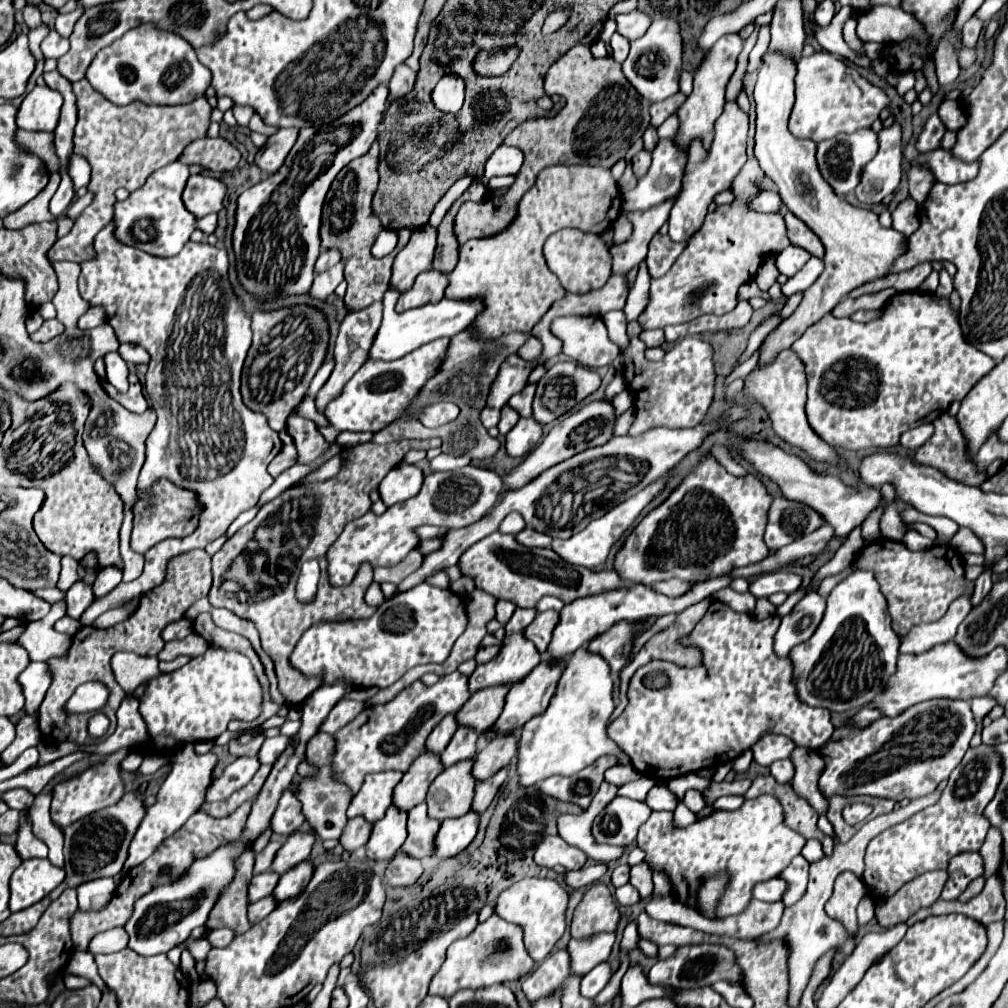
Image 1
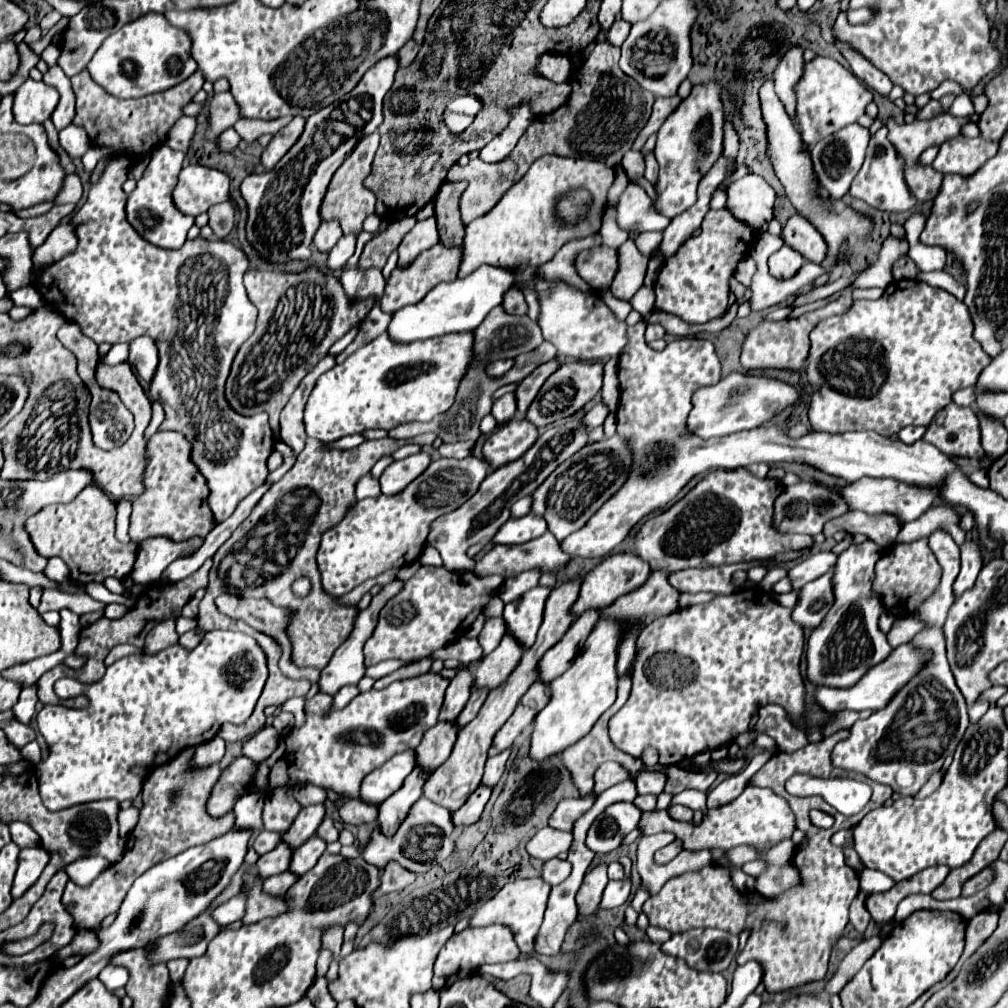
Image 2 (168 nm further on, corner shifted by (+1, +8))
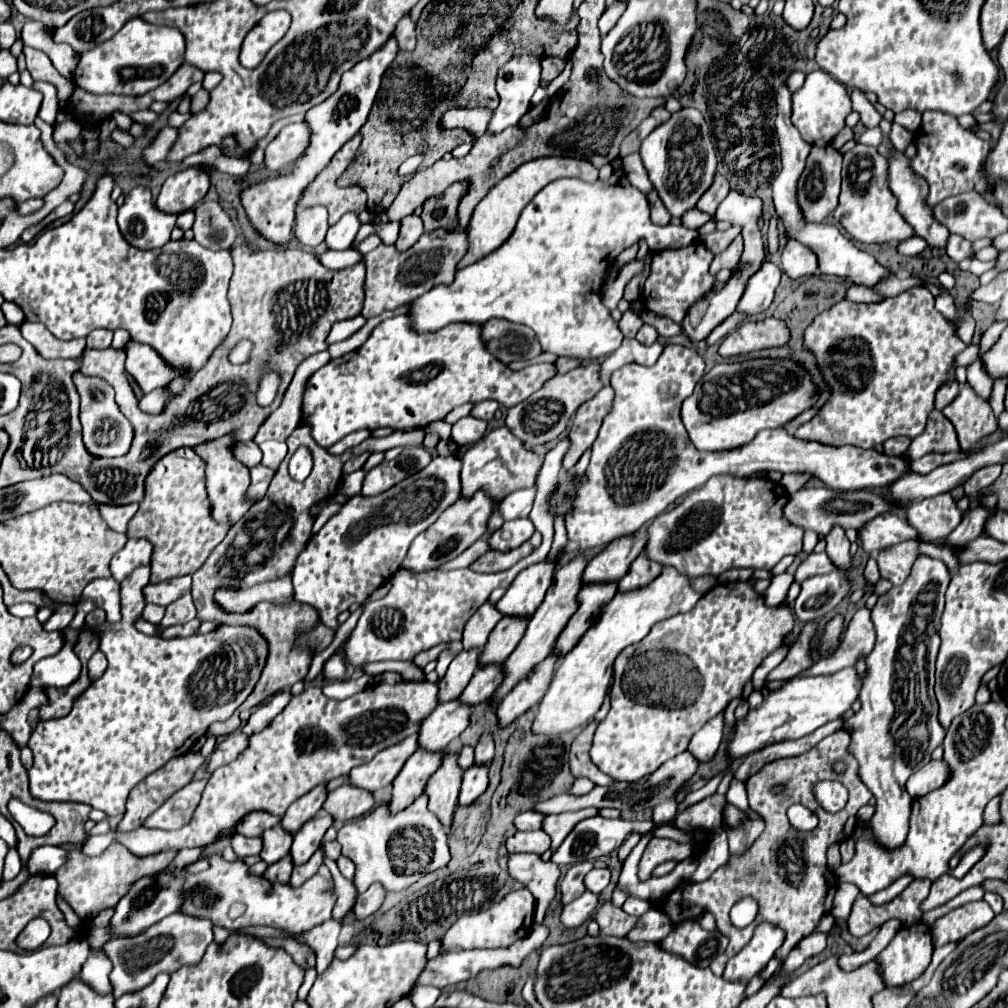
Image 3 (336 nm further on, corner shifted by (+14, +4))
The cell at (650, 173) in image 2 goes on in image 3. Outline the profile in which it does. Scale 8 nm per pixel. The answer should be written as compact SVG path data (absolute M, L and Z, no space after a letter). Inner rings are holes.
M652 189L650 193L646 193L646 199L648 199L648 203L650 203L652 221L654 221L656 225L666 225L666 223L670 221L670 213L668 213L668 211L666 211L666 207L662 205L662 201L660 201L658 193Z

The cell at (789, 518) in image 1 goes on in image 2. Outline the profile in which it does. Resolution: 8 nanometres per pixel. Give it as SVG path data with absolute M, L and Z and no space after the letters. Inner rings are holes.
M801 481L793 487L787 487L775 501L775 525L779 531L787 533L807 533L807 535L819 535L823 533L823 525L835 517L841 517L849 511L847 501L837 489L813 483L813 481Z

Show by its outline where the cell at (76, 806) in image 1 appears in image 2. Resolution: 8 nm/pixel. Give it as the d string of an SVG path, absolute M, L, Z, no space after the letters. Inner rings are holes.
M209 631L203 637L203 641L195 649L191 649L191 651L177 643L177 645L165 647L165 649L161 649L159 653L153 653L153 655L139 653L139 655L127 655L127 657L115 661L111 667L107 667L107 673L105 673L105 677L101 681L91 683L91 685L83 685L81 693L89 699L87 707L83 707L83 709L69 709L69 707L63 707L63 705L45 705L37 713L39 733L45 737L47 745L49 745L49 757L35 765L35 773L37 773L37 779L39 779L39 793L41 793L41 799L43 799L45 807L49 811L61 811L61 809L67 809L67 807L73 807L73 805L79 805L79 803L97 801L97 799L117 799L117 801L129 799L129 801L133 801L139 795L139 791L143 787L143 779L145 779L141 775L135 775L133 767L139 765L145 771L151 771L151 769L155 769L159 765L171 761L183 749L195 747L199 743L205 743L205 741L213 739L223 723L241 725L253 713L253 707L255 707L255 703L257 703L257 699L259 699L259 695L263 691L265 681L267 681L267 657L263 655L263 649L249 635L235 633L235 631Z

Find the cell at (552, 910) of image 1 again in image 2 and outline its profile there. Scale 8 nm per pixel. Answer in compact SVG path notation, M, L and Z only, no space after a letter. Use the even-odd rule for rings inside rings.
M541 877L519 879L513 883L507 883L493 899L489 899L481 909L475 911L475 915L469 921L469 927L485 927L485 925L493 925L493 923L507 925L513 933L513 939L515 939L519 951L523 955L529 955L529 953L533 953L533 941L535 941L535 935L543 921L549 891L551 891L551 887L547 883L543 883Z

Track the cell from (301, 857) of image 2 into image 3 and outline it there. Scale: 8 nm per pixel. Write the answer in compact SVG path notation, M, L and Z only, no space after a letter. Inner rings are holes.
M318 815L308 823L304 823L304 827L294 835L294 843L290 849L290 857L294 865L306 863L318 851L320 841L330 825L332 825L332 819L328 815Z

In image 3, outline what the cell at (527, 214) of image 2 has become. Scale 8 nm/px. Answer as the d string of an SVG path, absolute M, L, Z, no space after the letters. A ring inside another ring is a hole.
M540 157L534 161L528 161L524 165L520 165L514 173L510 173L508 177L504 177L498 185L494 185L488 195L476 205L472 219L468 223L466 235L468 235L468 253L462 257L462 261L458 263L458 269L464 269L472 263L476 263L478 259L482 259L484 255L490 255L494 249L502 247L508 237L514 233L516 221L520 217L520 213L524 211L524 207L532 201L532 197L546 187L548 183L562 179L562 177L578 177L582 181L594 183L598 179L598 169L592 163L580 161L580 159L566 159L566 157Z

